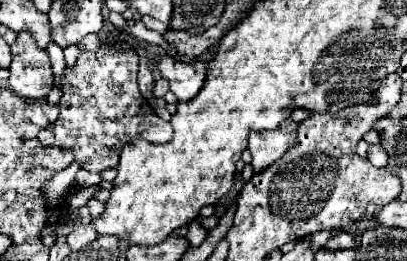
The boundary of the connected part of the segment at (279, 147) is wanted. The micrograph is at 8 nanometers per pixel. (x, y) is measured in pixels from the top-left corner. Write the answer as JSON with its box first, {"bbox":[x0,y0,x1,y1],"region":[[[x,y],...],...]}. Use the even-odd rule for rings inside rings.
{"bbox":[249,121,297,173],"region":[[[285,121],[281,127],[273,131],[251,131],[249,133],[249,151],[251,151],[251,165],[253,171],[259,173],[267,169],[271,163],[283,157],[285,151],[289,151],[295,145],[297,133],[295,123]]]}

